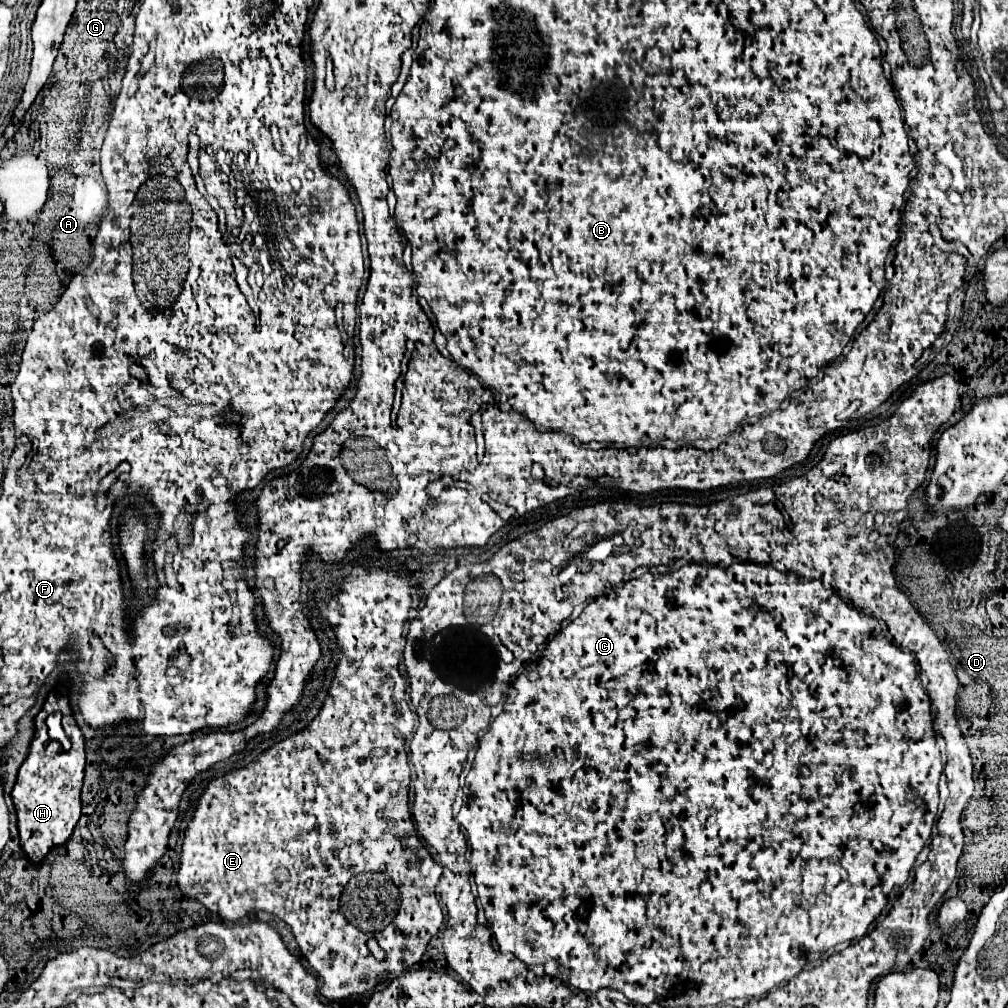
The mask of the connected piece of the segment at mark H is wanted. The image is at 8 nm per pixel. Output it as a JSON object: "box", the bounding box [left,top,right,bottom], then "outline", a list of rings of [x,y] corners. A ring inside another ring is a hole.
{"box":[11,684,85,862],"outline":[[[61,684],[57,690],[53,690],[41,708],[41,712],[35,718],[35,736],[29,746],[27,758],[23,760],[17,782],[13,786],[11,798],[17,810],[19,820],[19,834],[21,834],[21,846],[31,858],[31,862],[41,862],[49,848],[61,846],[69,840],[73,826],[77,824],[81,816],[81,786],[83,786],[83,768],[85,768],[85,738],[73,718],[73,710],[69,706],[69,688]],[[61,712],[63,714],[63,730],[67,738],[71,740],[69,750],[61,750],[57,742],[43,742],[41,738],[41,724],[37,720],[45,720],[49,714]]]}

